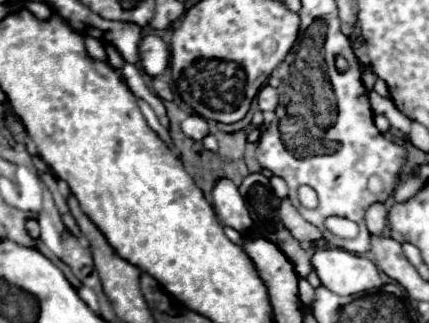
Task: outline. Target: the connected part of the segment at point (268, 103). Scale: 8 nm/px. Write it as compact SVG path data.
M265 85L259 91L257 101L259 101L259 109L261 111L275 111L275 107L277 107L277 89L271 87L271 85Z

